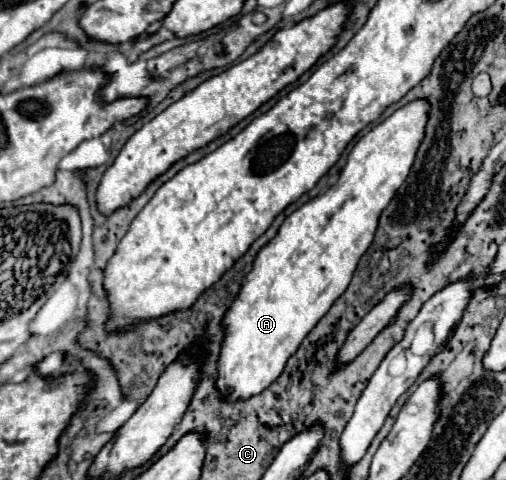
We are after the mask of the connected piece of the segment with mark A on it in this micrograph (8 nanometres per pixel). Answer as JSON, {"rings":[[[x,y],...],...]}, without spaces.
{"rings":[[[414,100],[396,110],[382,124],[374,126],[352,148],[338,182],[330,186],[322,196],[316,196],[294,210],[282,222],[276,236],[264,248],[260,248],[254,258],[252,270],[246,274],[238,296],[232,300],[222,320],[224,342],[218,358],[216,390],[224,396],[224,400],[246,400],[268,388],[268,384],[272,384],[280,376],[284,364],[298,350],[308,332],[328,312],[328,306],[348,288],[358,260],[368,250],[374,238],[380,212],[390,204],[412,168],[416,150],[424,140],[428,108],[430,106],[426,100]]]}

